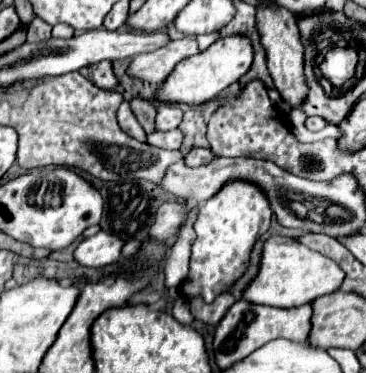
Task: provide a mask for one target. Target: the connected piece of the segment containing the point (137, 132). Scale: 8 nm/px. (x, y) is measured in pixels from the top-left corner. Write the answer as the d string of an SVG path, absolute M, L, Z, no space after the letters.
M124 101L124 103L120 105L120 109L118 109L118 123L120 123L120 127L122 127L130 137L134 137L134 139L138 139L138 141L144 141L146 133L144 133L144 129L142 129L142 125L136 121L136 117L134 117L128 101Z

